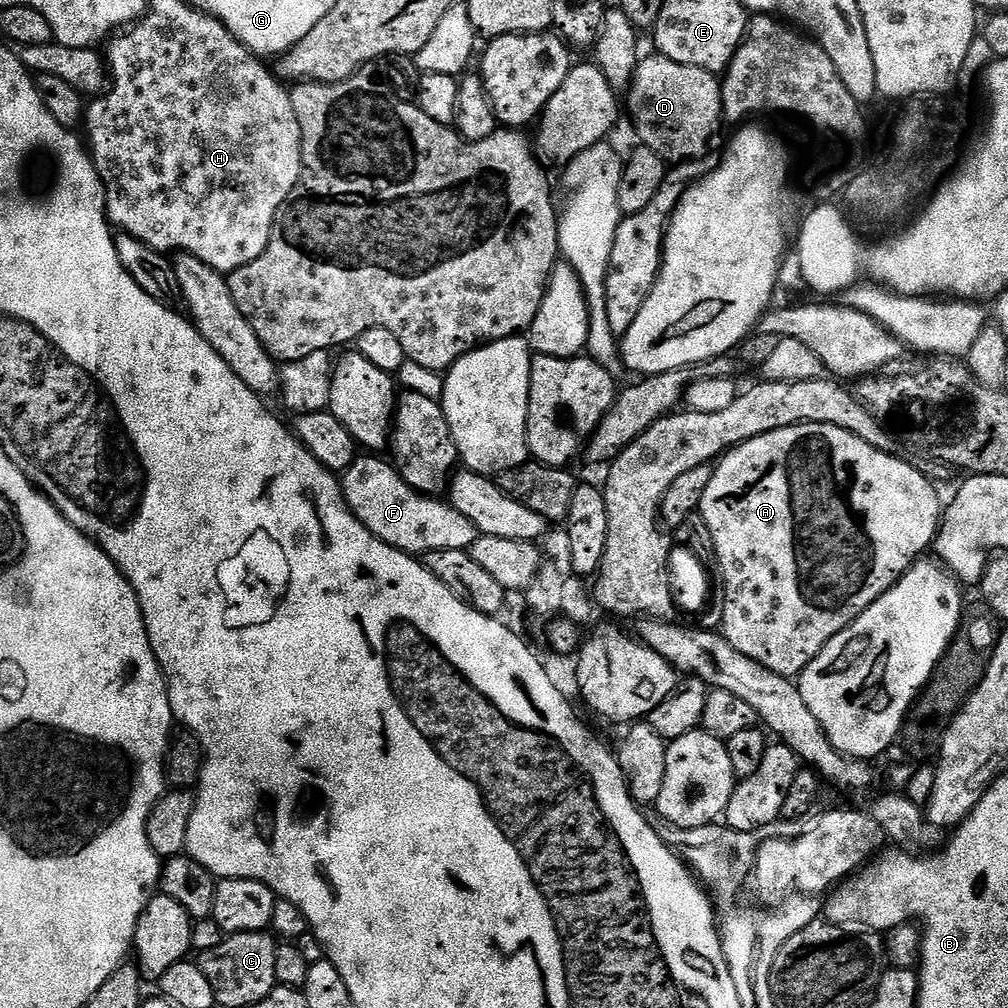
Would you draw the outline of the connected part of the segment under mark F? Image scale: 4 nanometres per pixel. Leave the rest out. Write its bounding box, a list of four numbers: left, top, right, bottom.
[342,454,478,558]

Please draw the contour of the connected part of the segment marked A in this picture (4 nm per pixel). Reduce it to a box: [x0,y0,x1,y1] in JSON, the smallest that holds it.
[698,424,942,677]

